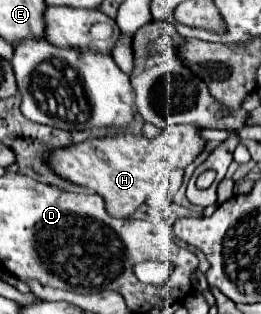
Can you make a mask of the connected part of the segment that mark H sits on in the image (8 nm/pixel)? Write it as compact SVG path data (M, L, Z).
M172 124L162 128L156 138L126 132L56 148L46 154L46 164L60 178L100 194L106 202L106 210L112 216L128 218L140 204L144 204L144 200L160 186L160 182L168 178L170 170L186 168L198 158L198 154L204 152L204 148L206 140L200 136L198 124Z

